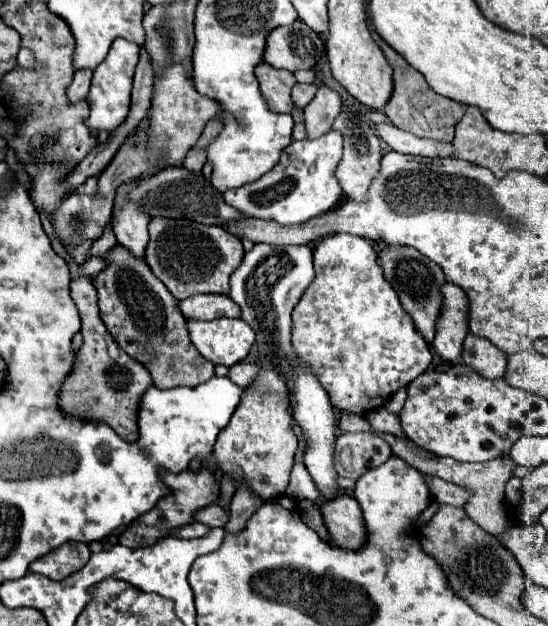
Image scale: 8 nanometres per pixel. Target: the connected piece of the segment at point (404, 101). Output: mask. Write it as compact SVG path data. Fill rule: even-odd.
M376 33L374 39L378 41L378 45L382 47L386 59L390 61L392 69L394 69L394 93L390 97L390 101L384 107L384 113L388 115L388 119L402 131L408 131L412 135L418 137L430 137L430 139L442 139L442 141L452 141L454 139L454 127L456 123L462 119L466 107L444 97L438 95L436 91L430 89L430 85L426 83L424 75L418 73L414 67L410 67L390 45L386 45Z

